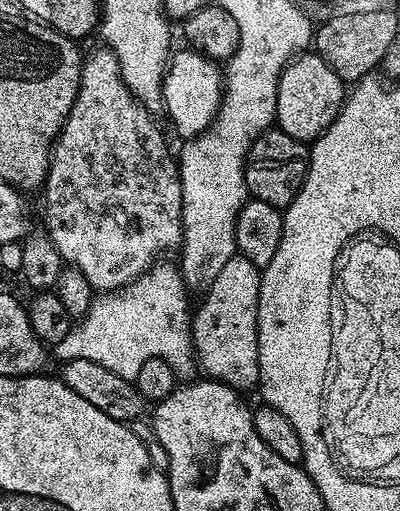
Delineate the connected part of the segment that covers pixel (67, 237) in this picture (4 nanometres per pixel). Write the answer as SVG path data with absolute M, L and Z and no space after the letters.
M99 48L92 55L83 59L80 68L80 87L76 103L72 106L68 119L64 121L64 128L60 132L52 148L52 159L48 161L48 176L42 183L44 190L44 222L46 233L52 239L52 243L58 248L61 259L69 267L75 267L78 272L92 286L96 292L115 292L124 289L136 278L141 278L148 273L153 266L157 265L159 254L164 254L167 250L175 251L179 247L183 237L182 228L182 184L180 183L180 168L177 159L168 151L168 142L164 139L162 131L156 127L153 115L141 102L133 96L130 88L122 80L122 72L114 52L107 48Z

